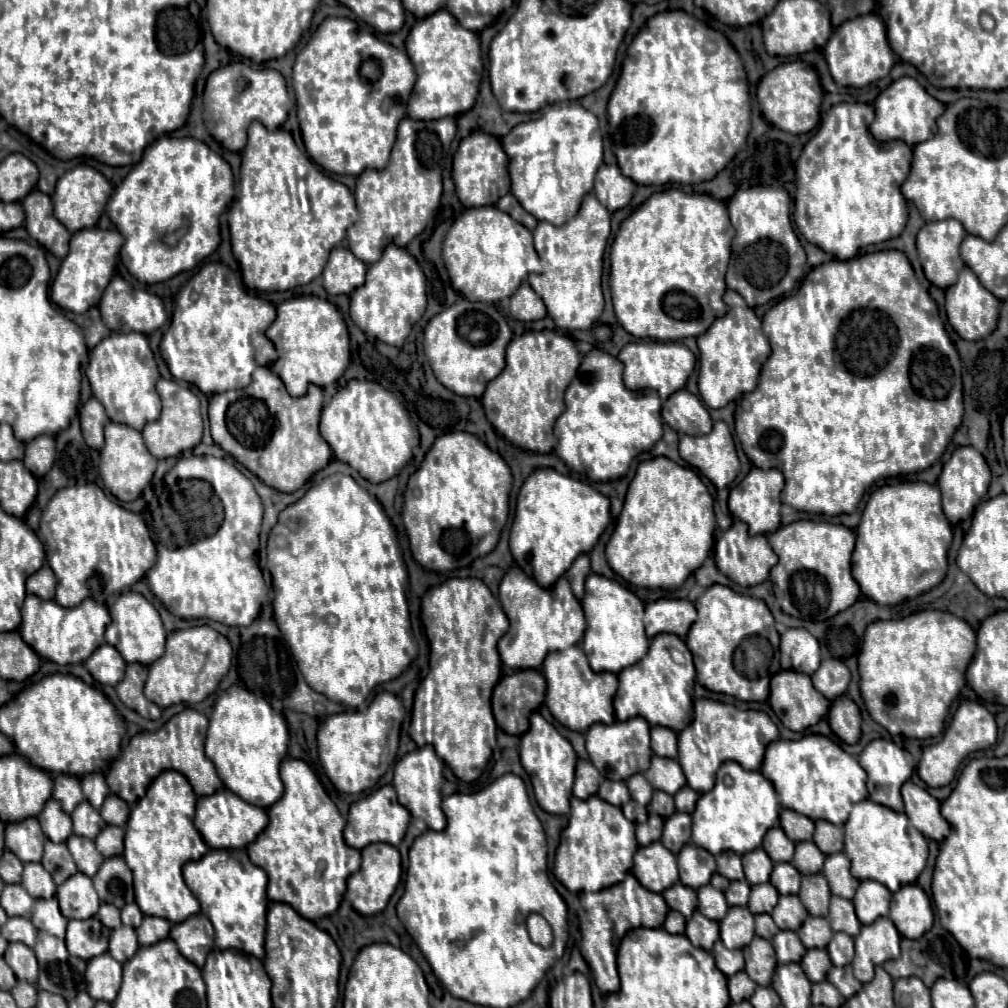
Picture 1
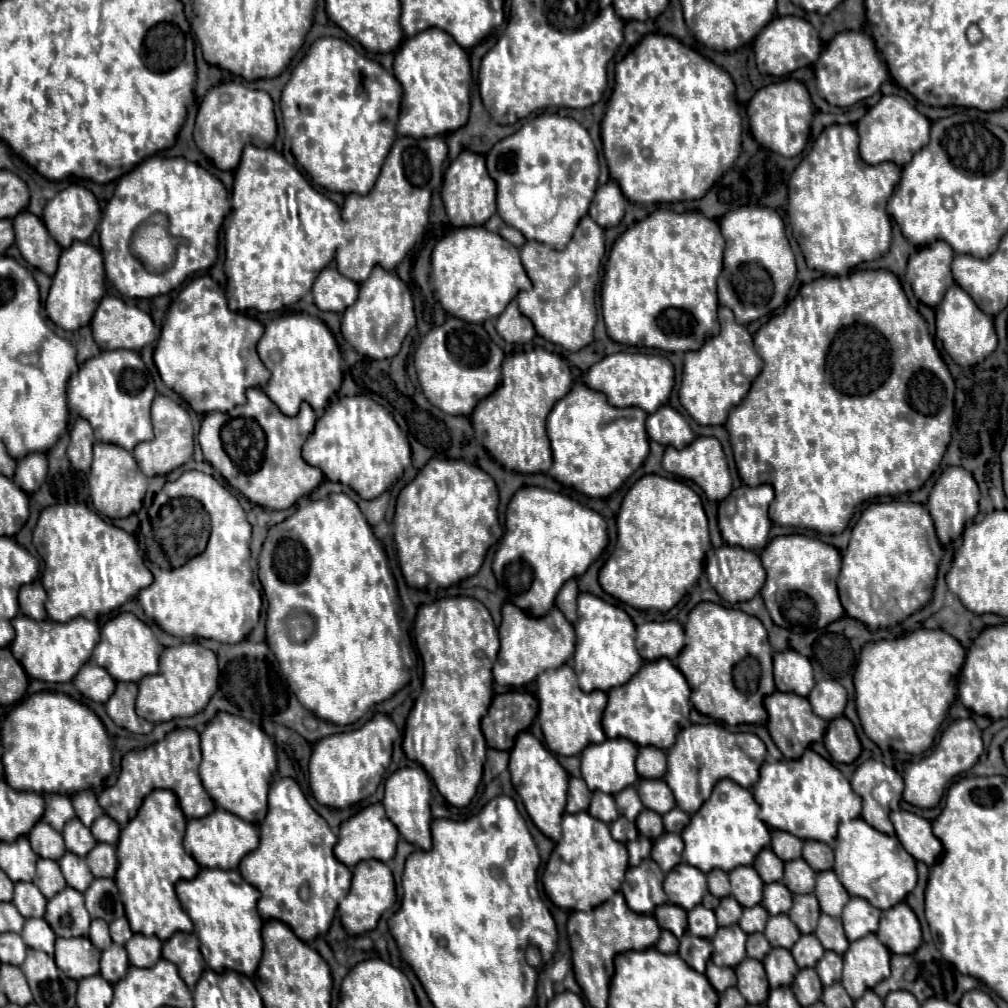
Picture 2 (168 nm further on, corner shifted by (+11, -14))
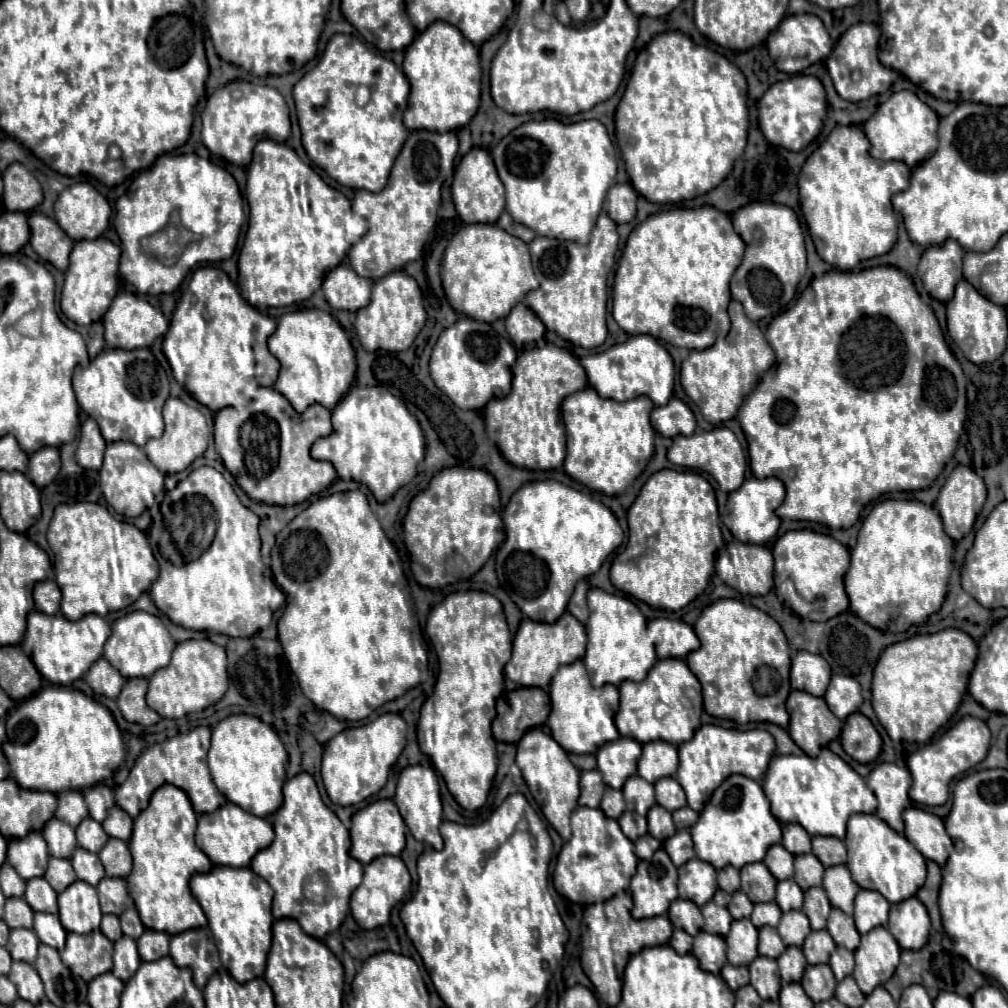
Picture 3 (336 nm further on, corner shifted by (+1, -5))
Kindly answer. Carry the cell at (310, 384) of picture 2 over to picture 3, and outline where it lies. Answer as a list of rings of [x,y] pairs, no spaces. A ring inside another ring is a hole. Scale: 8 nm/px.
[[[304,309],[284,313],[278,319],[276,331],[268,339],[268,349],[282,365],[274,389],[280,391],[298,413],[314,403],[320,403],[326,409],[334,409],[334,405],[348,393],[354,381],[354,349],[342,325],[328,311]]]

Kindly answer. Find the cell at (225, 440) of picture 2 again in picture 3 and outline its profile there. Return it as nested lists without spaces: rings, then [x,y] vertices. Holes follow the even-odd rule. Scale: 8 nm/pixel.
[[[274,387],[260,389],[260,395],[242,411],[226,407],[214,415],[214,443],[216,451],[224,461],[224,467],[234,475],[240,489],[254,501],[266,505],[298,505],[310,495],[322,493],[336,481],[336,469],[328,461],[316,461],[310,457],[310,447],[316,439],[330,435],[330,411],[322,405],[312,405],[304,413],[296,413],[288,399]]]

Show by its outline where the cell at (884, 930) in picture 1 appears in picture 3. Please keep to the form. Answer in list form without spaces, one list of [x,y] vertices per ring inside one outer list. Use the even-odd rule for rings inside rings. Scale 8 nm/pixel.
[[[884,927],[862,935],[862,943],[854,953],[856,969],[852,975],[864,995],[870,995],[874,987],[886,983],[900,963],[900,945]]]

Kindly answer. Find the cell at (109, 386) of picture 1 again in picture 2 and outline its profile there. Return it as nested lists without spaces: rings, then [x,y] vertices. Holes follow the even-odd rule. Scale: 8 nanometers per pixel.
[[[134,350],[102,352],[80,366],[80,372],[68,380],[68,406],[78,416],[90,420],[96,440],[134,450],[138,442],[152,440],[150,406],[156,396],[152,376],[140,354]]]

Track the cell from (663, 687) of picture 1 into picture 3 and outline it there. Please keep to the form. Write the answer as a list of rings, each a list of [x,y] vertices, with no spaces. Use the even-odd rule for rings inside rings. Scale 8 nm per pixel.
[[[660,659],[652,667],[652,671],[648,673],[648,677],[644,681],[640,681],[640,683],[624,681],[620,685],[620,711],[616,713],[614,721],[616,721],[616,727],[622,737],[636,739],[638,743],[648,743],[648,741],[660,739],[660,741],[668,741],[672,745],[678,745],[678,743],[692,739],[692,735],[700,727],[700,715],[702,715],[702,687],[700,687],[700,681],[688,669],[686,661]]]

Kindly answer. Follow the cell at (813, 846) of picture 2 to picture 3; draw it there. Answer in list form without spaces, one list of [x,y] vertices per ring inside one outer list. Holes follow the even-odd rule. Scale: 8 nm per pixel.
[[[812,837],[812,853],[824,867],[846,863],[846,847],[836,837]]]

